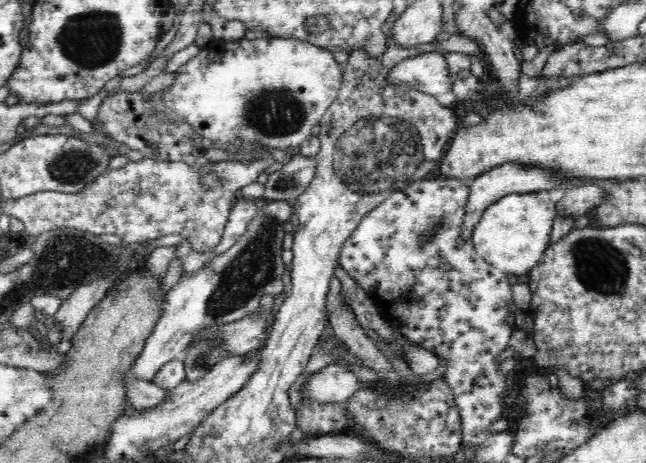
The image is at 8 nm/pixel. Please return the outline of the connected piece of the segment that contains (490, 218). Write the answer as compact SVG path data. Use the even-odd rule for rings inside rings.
M550 192L508 194L486 208L470 238L476 244L476 254L490 262L496 270L524 276L530 274L530 270L534 270L534 266L538 266L546 254L550 254L550 230L556 216L558 204L552 202Z

